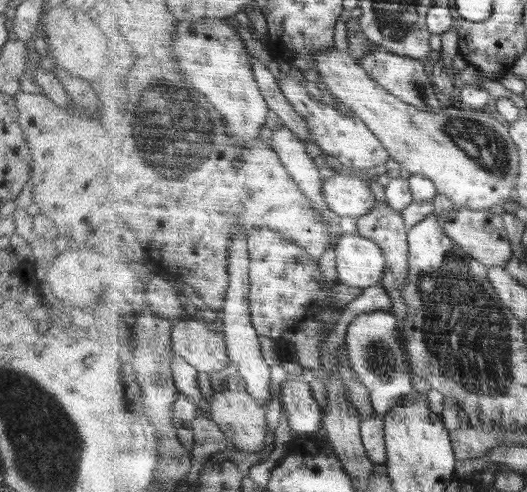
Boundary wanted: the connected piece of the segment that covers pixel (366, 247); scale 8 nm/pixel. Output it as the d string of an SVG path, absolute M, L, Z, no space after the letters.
M359 232L343 233L336 250L340 282L362 289L382 283L387 257L375 240Z

